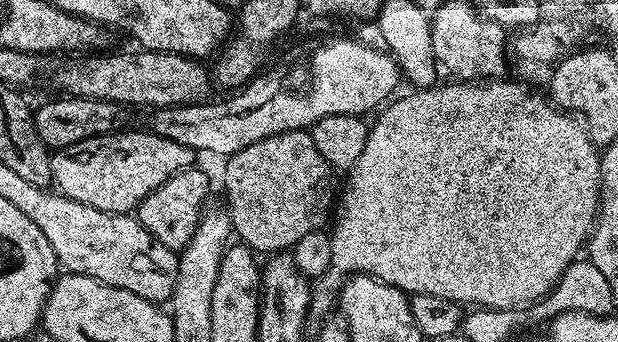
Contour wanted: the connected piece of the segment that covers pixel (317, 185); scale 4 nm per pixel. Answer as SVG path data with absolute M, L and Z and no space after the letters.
M310 131L261 138L261 142L226 157L224 164L223 192L227 195L225 211L231 219L231 231L252 252L283 254L305 234L328 227L337 204L337 172L321 158Z

